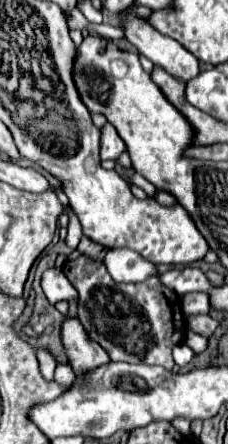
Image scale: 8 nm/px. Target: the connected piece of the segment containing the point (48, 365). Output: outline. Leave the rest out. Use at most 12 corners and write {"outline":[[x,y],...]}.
{"outline":[[39,348],[41,374],[55,372],[57,358],[47,348]]}

